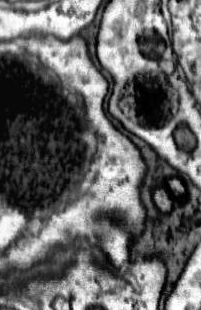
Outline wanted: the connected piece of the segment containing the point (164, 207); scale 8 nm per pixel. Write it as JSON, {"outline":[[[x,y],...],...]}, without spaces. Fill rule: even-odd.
{"outline":[[[156,188],[154,190],[154,202],[158,206],[158,210],[162,214],[170,214],[172,212],[172,206],[174,206],[174,200],[170,196],[170,192],[166,188]]]}

